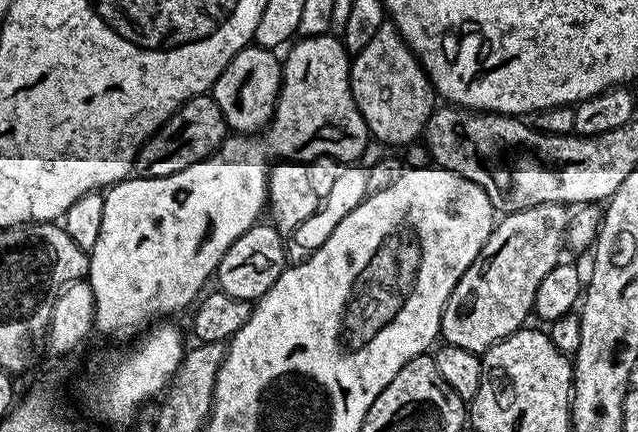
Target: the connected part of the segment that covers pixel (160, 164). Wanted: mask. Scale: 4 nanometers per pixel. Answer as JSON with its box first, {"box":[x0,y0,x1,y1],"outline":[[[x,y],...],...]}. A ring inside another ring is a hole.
{"box":[133,95,228,177],"outline":[[[199,95],[183,100],[158,128],[145,138],[140,151],[134,155],[133,172],[139,177],[167,177],[192,167],[192,163],[211,157],[228,136],[226,116],[213,96]]]}

